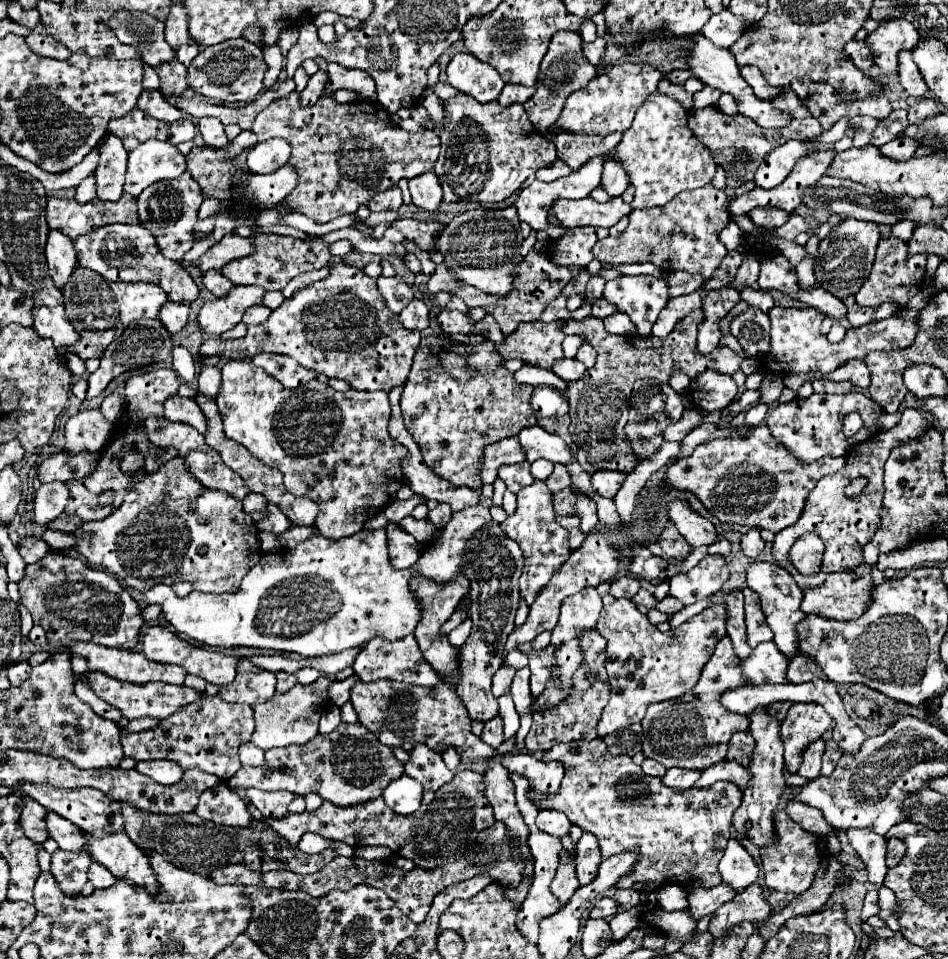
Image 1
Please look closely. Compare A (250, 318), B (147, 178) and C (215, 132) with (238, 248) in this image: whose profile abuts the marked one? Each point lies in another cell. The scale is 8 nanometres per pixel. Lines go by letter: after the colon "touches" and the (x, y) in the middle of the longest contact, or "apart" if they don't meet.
A: apart
B: apart
C: apart

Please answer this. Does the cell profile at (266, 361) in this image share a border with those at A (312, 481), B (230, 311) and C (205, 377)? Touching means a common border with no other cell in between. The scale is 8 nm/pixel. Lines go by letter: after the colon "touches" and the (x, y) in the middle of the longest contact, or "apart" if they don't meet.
A: touches (276, 378)
B: apart
C: apart

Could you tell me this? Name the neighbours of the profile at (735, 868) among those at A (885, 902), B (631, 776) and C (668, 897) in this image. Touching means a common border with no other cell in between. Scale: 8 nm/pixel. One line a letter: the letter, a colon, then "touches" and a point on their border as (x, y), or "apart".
A: apart
B: touches (720, 860)
C: apart

